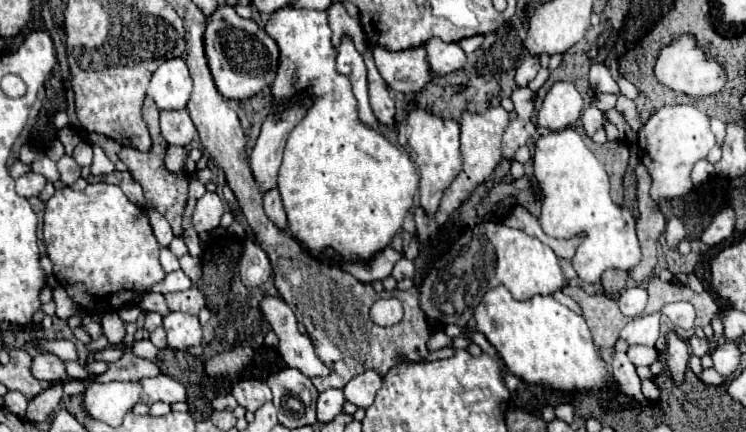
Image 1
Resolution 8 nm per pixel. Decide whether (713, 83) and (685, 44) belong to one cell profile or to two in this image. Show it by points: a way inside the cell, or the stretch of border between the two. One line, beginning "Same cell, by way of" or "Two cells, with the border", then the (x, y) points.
Same cell, by way of (695, 63)

